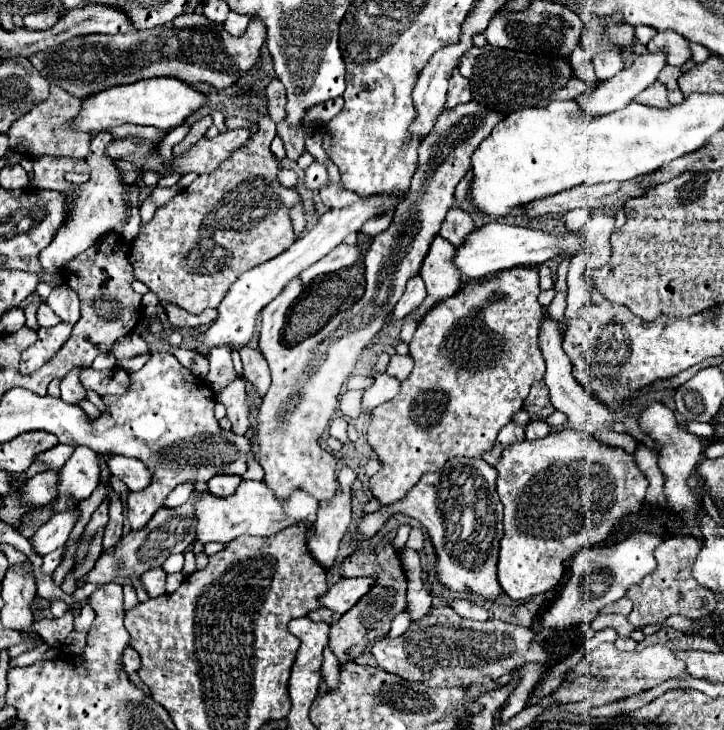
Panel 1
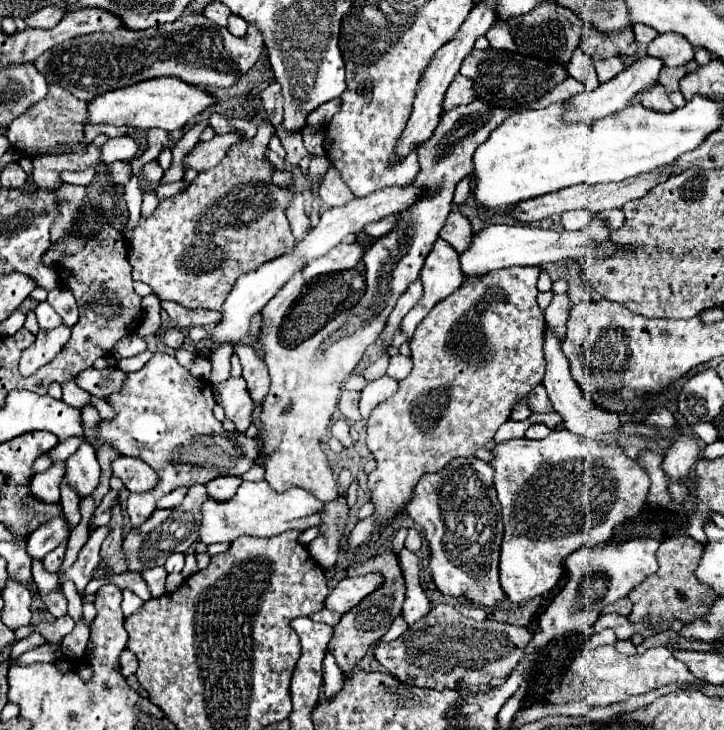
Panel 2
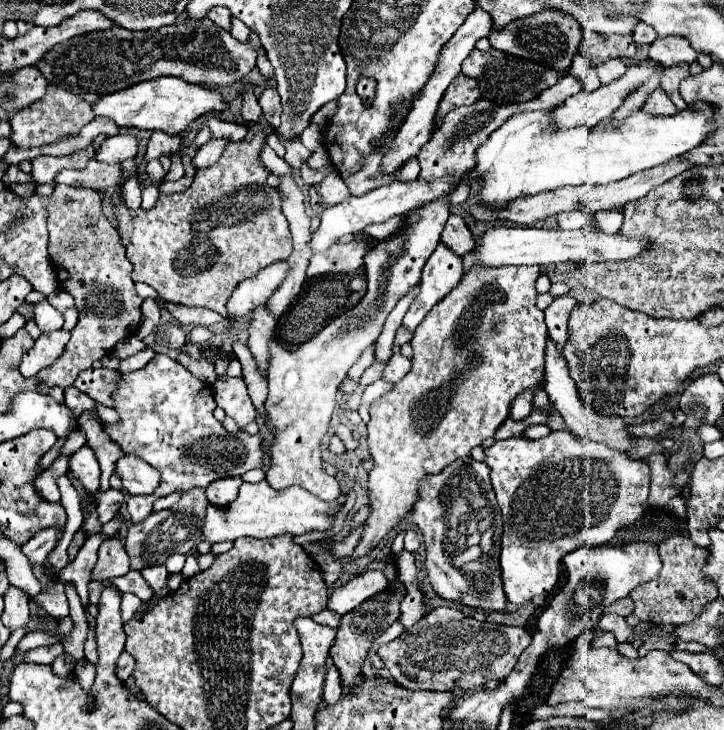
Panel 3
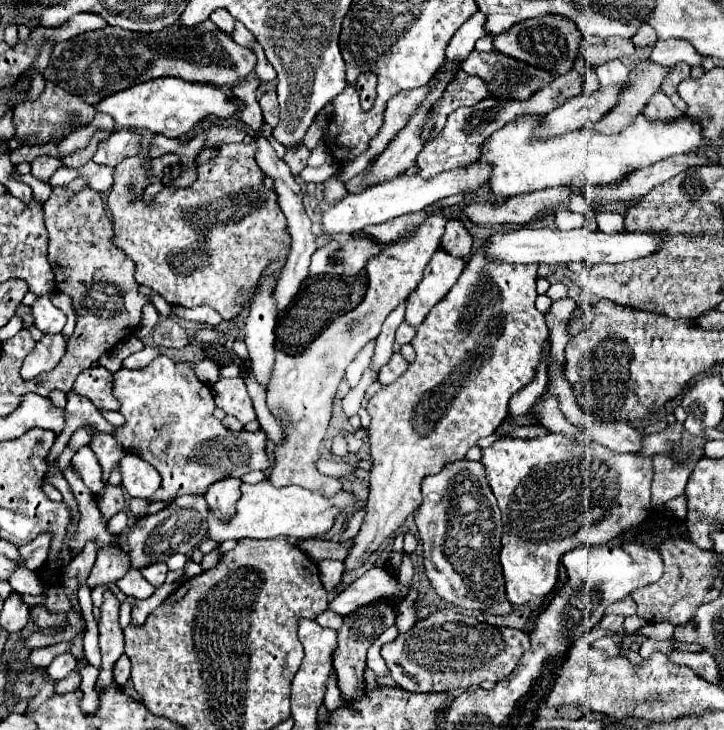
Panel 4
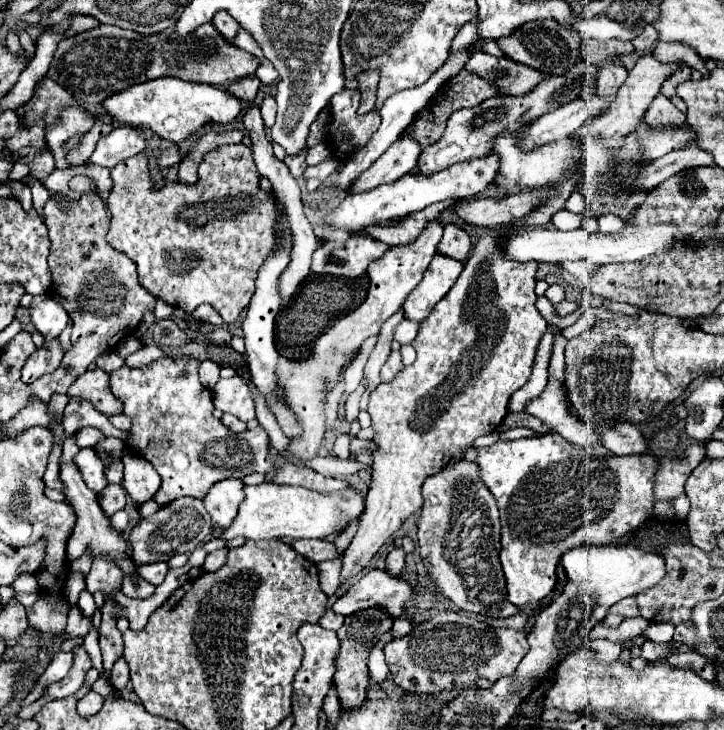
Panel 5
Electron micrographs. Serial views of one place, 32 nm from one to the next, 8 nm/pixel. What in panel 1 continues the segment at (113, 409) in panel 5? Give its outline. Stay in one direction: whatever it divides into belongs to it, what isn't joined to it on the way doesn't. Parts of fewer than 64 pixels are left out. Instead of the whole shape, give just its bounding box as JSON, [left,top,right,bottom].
[80,368,128,396]

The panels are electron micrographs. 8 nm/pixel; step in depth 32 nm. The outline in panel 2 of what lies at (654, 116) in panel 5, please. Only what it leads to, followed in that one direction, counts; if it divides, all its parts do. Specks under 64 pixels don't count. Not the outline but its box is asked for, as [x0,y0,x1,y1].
[642,84,674,112]

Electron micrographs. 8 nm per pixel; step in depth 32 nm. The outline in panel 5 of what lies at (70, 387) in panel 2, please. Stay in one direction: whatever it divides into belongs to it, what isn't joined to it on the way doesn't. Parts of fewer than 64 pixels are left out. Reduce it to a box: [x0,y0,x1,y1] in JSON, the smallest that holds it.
[64,400,112,436]

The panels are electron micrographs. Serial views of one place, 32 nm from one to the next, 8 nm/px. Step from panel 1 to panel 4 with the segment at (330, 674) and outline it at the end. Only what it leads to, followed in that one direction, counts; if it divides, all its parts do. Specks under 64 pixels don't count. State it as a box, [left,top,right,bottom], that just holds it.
[324,674,340,712]

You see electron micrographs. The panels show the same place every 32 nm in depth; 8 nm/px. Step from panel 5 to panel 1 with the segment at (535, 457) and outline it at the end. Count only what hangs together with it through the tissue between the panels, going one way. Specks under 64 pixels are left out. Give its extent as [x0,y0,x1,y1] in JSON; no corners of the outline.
[496,430,648,602]

